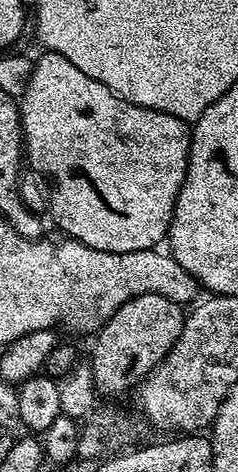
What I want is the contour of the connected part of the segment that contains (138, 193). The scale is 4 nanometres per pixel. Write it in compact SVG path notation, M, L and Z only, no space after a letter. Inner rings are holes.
M42 51L40 55L33 60L31 82L19 97L19 111L28 167L30 164L53 183L49 212L54 222L68 239L83 242L91 250L127 254L156 249L157 243L168 237L175 202L187 174L190 125L166 112L119 98L103 82L95 82L79 66L67 62L63 54Z

